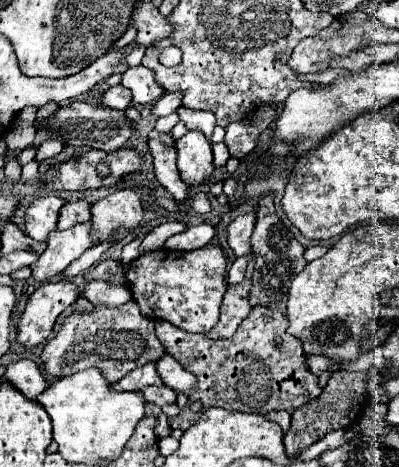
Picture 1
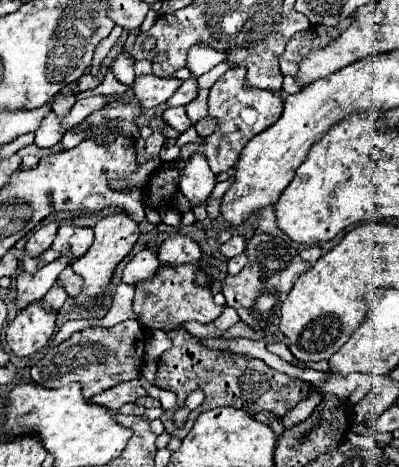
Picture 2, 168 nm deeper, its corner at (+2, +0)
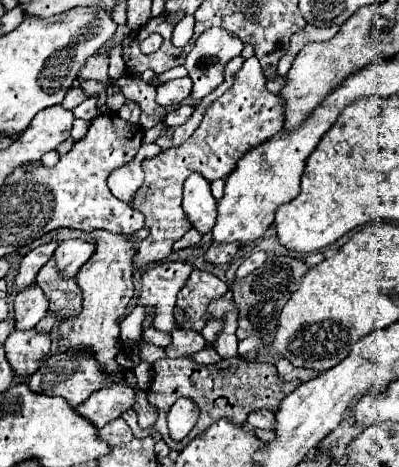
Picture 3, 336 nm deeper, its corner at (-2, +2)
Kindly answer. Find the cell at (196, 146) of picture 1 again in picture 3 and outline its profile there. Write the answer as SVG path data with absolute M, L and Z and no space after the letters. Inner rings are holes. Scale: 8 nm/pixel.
M190 174L184 182L182 208L192 228L200 234L208 234L216 224L216 200L210 194L210 182L200 174Z

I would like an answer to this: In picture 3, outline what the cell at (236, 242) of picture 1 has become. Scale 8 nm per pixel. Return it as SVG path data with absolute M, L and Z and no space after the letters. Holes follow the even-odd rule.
M212 242L204 254L204 260L210 264L228 264L238 252L238 244L216 244Z

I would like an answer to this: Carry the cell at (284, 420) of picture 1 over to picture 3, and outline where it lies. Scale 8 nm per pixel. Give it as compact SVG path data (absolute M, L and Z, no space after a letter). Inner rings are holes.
M254 410L248 416L246 424L250 428L266 428L266 430L270 430L274 426L274 414L270 410Z

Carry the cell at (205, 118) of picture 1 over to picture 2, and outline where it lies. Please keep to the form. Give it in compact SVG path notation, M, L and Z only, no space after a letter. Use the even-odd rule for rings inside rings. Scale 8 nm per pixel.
M180 106L180 108L168 108L168 110L164 112L164 120L166 120L172 128L176 128L178 132L186 132L186 130L192 126L190 118L186 116L186 108L184 108L184 106Z

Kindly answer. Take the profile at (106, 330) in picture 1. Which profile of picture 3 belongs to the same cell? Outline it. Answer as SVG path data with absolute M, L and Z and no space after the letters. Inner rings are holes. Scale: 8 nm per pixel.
M68 350L68 352L60 352L56 356L50 356L42 362L38 372L32 374L28 380L28 386L32 392L46 394L46 396L62 396L68 402L68 406L72 406L72 408L76 408L92 392L96 392L98 388L108 386L108 384L110 384L110 378L96 366L96 360L88 350Z

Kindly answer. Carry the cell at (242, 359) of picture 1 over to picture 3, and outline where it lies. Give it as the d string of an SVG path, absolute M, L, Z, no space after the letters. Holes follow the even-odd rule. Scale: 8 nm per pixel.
M166 358L166 360L156 360L152 364L154 376L148 388L148 402L152 406L156 406L158 410L158 420L154 424L154 428L162 434L162 440L172 448L172 450L182 450L188 442L190 436L198 436L202 434L212 422L216 422L218 418L226 418L230 422L234 422L236 426L242 426L248 418L250 412L266 408L270 412L276 412L280 402L296 388L294 382L284 382L276 376L276 366L272 364L250 364L250 362L230 362L228 368L208 368L208 366L198 366L196 362L188 360L188 358ZM178 398L190 398L198 404L200 408L200 418L198 424L194 426L194 430L182 440L182 442L174 442L168 436L166 430L166 414L172 408L172 404Z

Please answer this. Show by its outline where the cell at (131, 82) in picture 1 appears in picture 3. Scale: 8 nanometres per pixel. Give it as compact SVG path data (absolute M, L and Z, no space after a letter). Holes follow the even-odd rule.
M190 78L170 80L166 84L160 84L156 90L158 90L158 102L162 106L178 106L180 102L184 102L190 96L192 80Z

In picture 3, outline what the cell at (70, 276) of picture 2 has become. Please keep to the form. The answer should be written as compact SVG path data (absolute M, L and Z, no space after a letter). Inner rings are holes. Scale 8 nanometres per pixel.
M54 258L46 262L46 266L40 270L36 284L44 290L46 298L50 300L48 312L54 314L56 318L74 318L82 310L82 292L75 279L61 278Z

